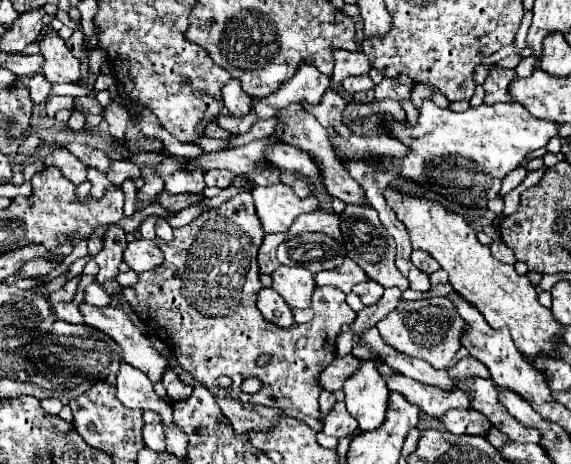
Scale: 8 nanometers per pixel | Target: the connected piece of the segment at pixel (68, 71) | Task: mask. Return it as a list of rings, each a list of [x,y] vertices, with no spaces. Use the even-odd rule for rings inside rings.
[[[48,32],[40,42],[40,52],[44,54],[44,76],[50,84],[80,84],[80,62],[66,48],[66,42],[58,38],[56,32]]]

